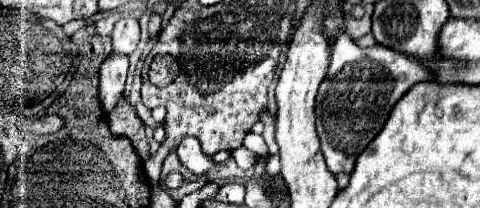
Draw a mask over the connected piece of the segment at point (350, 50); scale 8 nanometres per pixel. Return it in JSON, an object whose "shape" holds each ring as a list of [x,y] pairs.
{"shape":[[[342,32],[336,38],[336,42],[332,46],[332,62],[330,62],[324,82],[320,84],[318,98],[316,98],[316,126],[318,126],[318,134],[320,134],[320,142],[322,142],[322,154],[324,154],[326,166],[334,174],[352,174],[358,154],[382,130],[392,106],[402,98],[402,94],[408,92],[416,82],[434,78],[434,72],[428,70],[428,66],[424,62],[418,64],[414,60],[418,60],[418,58],[410,58],[408,54],[398,54],[398,50],[390,50],[382,44],[362,48],[346,32]]]}

